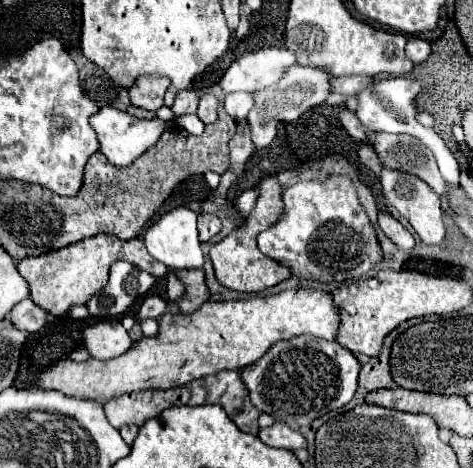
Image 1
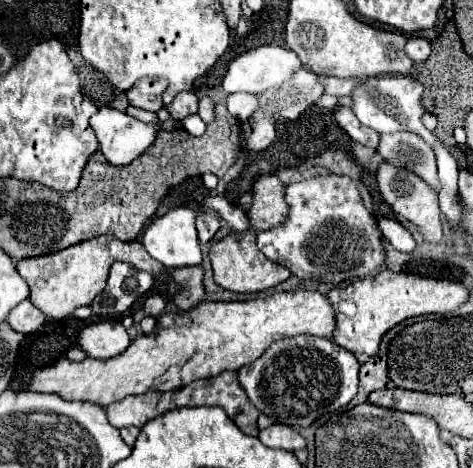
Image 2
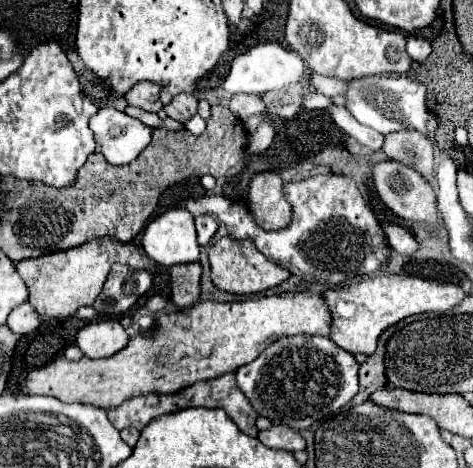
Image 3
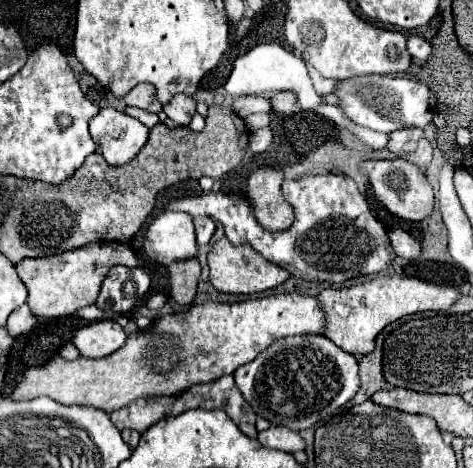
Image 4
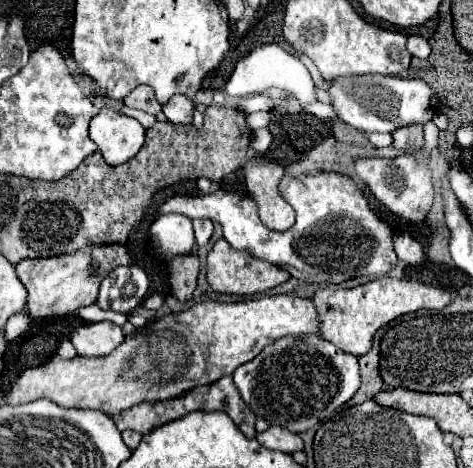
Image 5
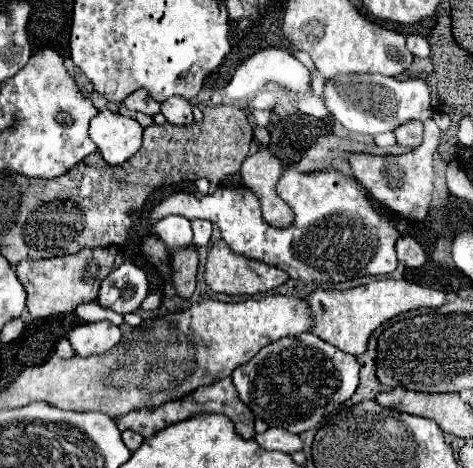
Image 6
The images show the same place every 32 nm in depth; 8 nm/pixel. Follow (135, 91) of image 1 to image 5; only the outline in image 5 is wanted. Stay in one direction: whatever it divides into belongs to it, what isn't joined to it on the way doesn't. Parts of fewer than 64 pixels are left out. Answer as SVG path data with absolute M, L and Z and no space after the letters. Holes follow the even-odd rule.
M138 86L134 88L126 98L124 104L130 108L144 110L148 114L158 114L162 110L162 104L154 98L154 90L150 86Z

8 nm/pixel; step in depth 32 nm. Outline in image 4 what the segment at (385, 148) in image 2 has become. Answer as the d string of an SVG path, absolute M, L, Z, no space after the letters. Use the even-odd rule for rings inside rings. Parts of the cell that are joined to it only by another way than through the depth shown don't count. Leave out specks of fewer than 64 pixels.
M404 128L390 134L386 150L392 152L396 158L404 158L424 170L428 170L432 162L432 144L426 140L420 128Z

